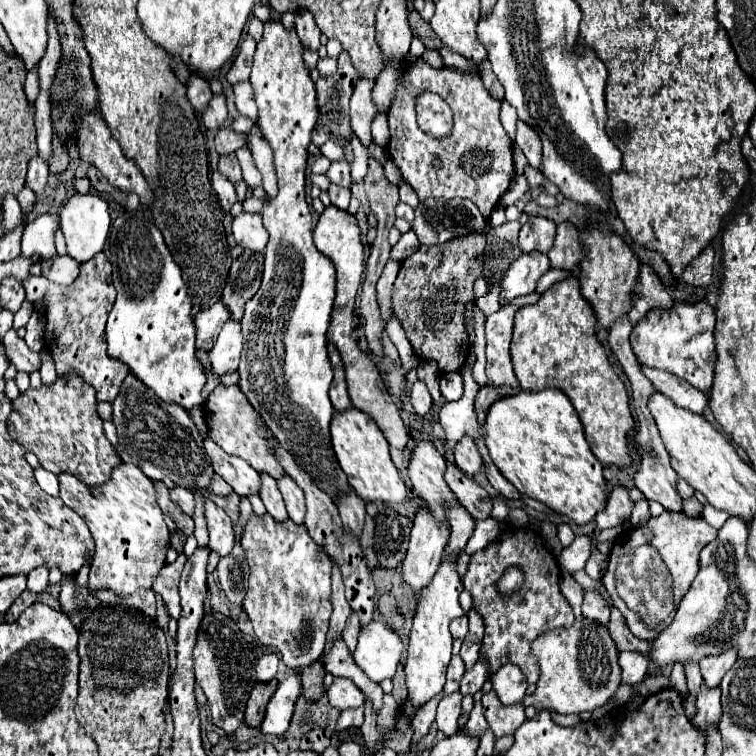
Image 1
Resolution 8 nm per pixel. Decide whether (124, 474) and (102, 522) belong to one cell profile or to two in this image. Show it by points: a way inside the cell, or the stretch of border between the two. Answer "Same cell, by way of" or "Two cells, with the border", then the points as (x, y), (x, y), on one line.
Same cell, by way of (118, 507), (102, 516)

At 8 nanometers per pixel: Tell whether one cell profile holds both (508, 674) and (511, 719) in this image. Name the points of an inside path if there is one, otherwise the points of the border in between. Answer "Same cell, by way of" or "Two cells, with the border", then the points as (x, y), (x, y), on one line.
Two cells, with the border (493, 690), (495, 690), (503, 705), (509, 706), (521, 703)

